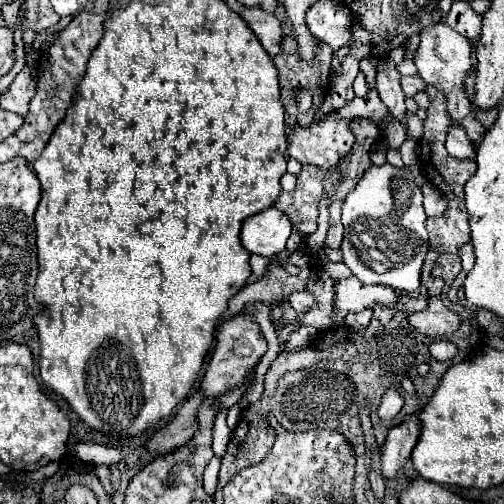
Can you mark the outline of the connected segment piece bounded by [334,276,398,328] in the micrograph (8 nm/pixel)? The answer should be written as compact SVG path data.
M350 276L346 280L338 280L336 282L336 324L334 328L338 328L340 324L344 324L344 316L348 312L362 312L366 308L372 308L376 304L394 304L396 302L396 294L392 288L388 286L366 286L362 284L356 276Z

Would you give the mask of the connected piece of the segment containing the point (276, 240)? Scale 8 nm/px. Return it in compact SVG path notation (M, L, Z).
M270 206L244 220L240 238L242 246L248 252L260 256L274 256L284 250L290 234L292 234L290 218L282 210Z

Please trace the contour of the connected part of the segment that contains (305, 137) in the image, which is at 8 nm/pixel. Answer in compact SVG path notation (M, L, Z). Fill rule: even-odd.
M326 116L310 126L288 126L288 156L302 164L314 164L324 170L338 164L354 146L354 134L348 128L350 120Z

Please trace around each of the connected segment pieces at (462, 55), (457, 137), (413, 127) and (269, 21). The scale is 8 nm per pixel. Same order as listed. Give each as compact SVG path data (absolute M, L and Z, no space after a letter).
M444 16L432 24L432 26L426 26L422 32L420 32L420 46L414 54L414 64L418 68L418 74L422 76L424 82L436 86L438 90L442 90L446 94L446 100L448 100L448 114L452 116L452 120L456 124L460 124L468 136L478 144L480 138L484 136L484 128L480 126L480 122L470 114L470 102L464 94L464 88L462 88L462 82L466 78L466 72L472 68L472 46L470 46L470 40L462 34L458 34L452 26L448 26L448 22L444 20Z
M452 126L448 130L448 138L446 138L446 150L450 156L460 158L460 160L474 160L476 150L472 140L466 136L466 132L460 126Z
M408 116L408 122L406 122L406 128L408 128L408 134L416 140L420 140L422 136L422 120L418 116Z
M242 8L240 16L242 16L242 20L248 22L250 30L256 34L256 38L262 42L264 50L270 56L280 52L282 30L280 30L280 20L274 14L262 12L260 8Z

